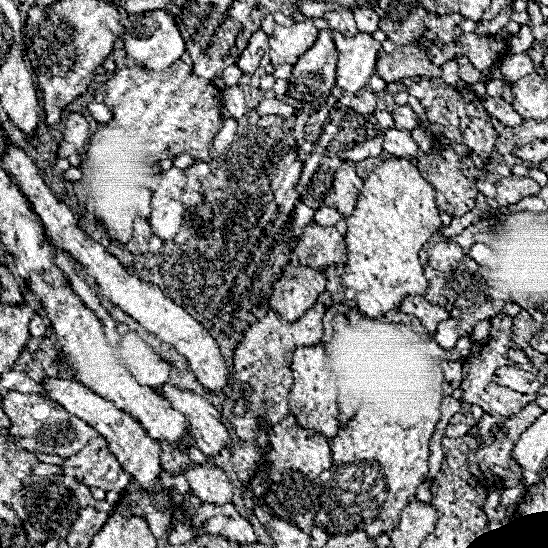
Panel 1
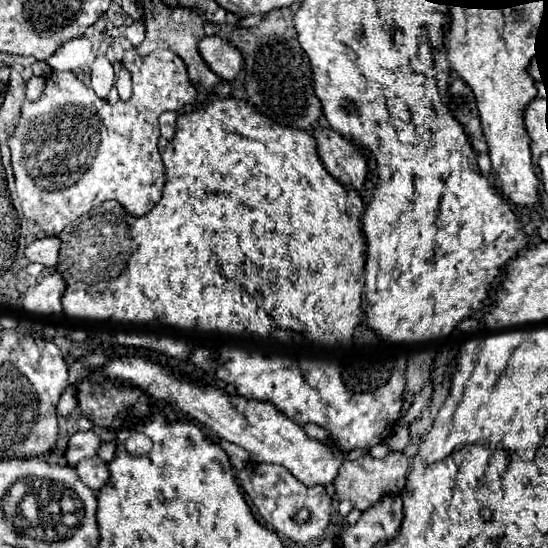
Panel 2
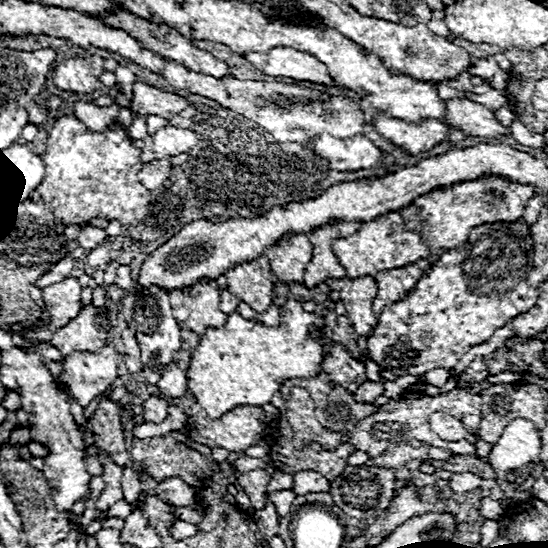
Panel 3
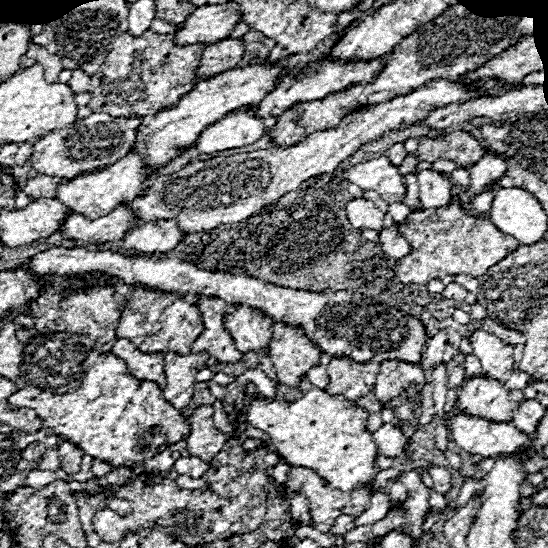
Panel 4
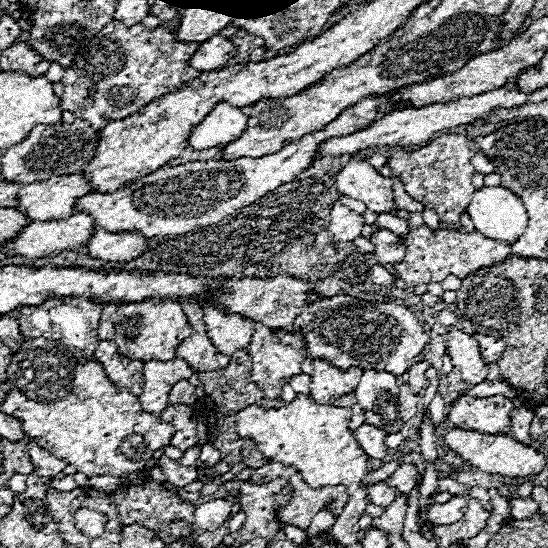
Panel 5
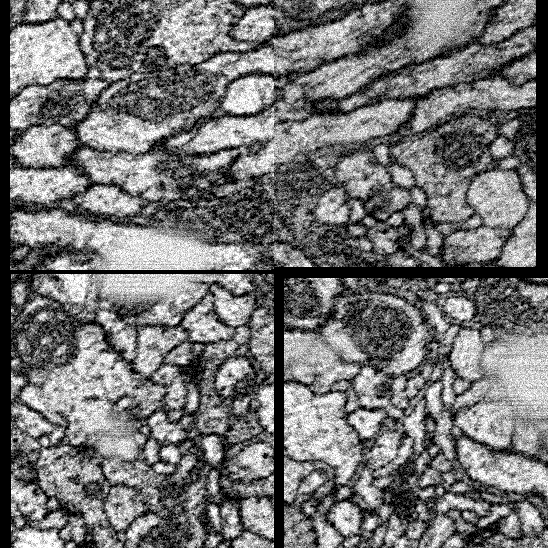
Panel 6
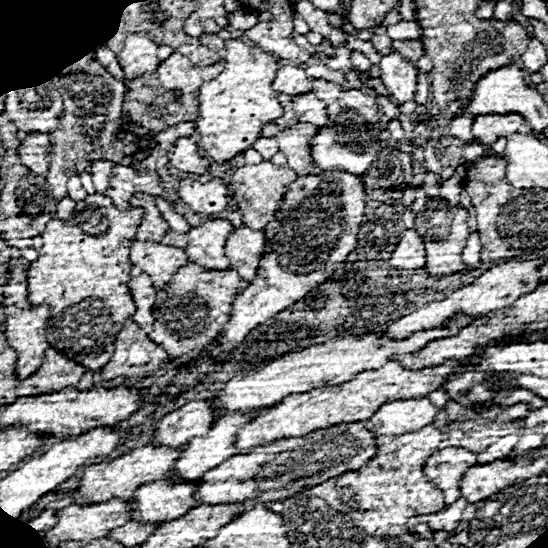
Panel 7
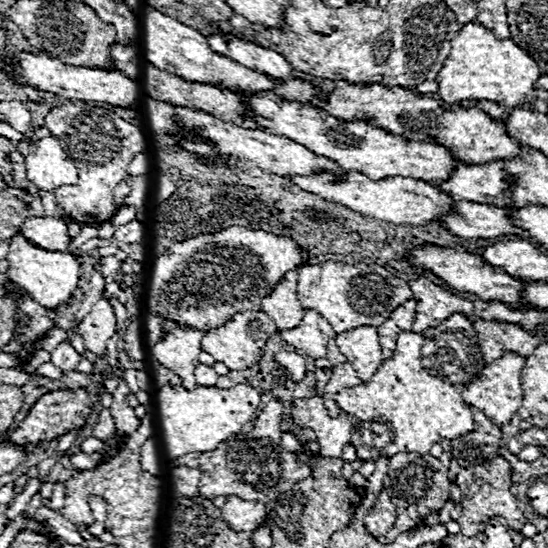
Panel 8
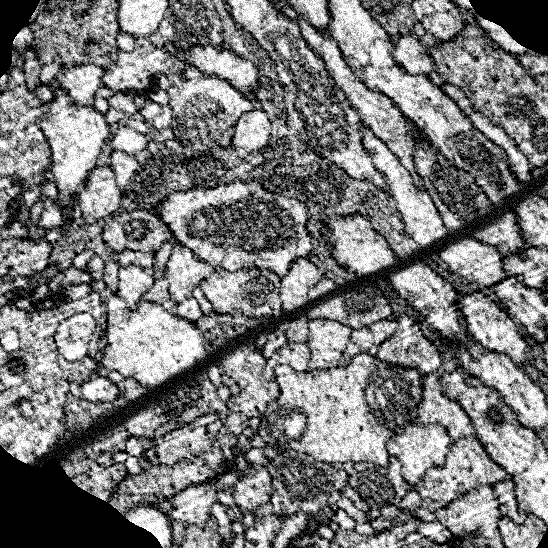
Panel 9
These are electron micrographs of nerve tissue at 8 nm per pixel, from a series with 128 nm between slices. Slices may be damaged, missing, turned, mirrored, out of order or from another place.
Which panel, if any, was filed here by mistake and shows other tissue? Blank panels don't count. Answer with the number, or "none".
2

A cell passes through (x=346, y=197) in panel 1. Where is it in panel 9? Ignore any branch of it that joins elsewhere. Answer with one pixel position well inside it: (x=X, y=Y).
(x=184, y=270)

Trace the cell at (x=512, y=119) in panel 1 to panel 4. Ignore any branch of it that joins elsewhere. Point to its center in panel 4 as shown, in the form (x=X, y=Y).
(x=395, y=547)

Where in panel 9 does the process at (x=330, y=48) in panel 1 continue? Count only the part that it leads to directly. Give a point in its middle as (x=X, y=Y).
(x=15, y=257)

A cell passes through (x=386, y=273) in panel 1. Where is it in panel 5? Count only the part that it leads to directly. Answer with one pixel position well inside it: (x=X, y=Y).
(x=315, y=439)

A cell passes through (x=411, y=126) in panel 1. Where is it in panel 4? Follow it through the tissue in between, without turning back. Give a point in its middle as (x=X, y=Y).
(x=409, y=516)

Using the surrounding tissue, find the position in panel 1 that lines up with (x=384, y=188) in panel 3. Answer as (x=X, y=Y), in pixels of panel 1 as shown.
(x=261, y=403)

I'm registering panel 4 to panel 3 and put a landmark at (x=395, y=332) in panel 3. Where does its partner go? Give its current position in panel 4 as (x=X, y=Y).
(x=150, y=407)

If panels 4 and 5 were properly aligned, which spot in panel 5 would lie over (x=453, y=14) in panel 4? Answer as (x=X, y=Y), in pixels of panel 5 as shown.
(x=433, y=17)

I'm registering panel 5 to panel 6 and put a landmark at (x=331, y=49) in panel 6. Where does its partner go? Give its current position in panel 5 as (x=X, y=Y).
(x=316, y=68)

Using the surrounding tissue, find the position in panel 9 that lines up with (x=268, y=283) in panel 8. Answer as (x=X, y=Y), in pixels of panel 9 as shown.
(x=298, y=259)

